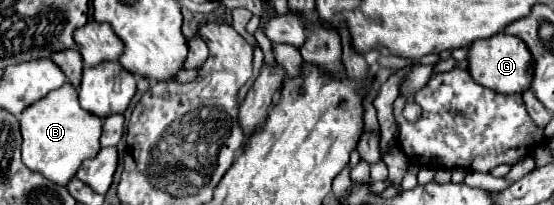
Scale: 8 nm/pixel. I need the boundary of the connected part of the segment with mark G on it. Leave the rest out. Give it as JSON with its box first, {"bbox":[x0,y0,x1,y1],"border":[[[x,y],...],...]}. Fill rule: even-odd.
{"bbox":[467,33,531,93],"border":[[[497,33],[493,37],[475,41],[467,49],[467,61],[469,61],[471,77],[479,85],[495,89],[497,93],[523,93],[531,85],[531,55],[527,53],[523,41],[519,41],[513,35]]]}

